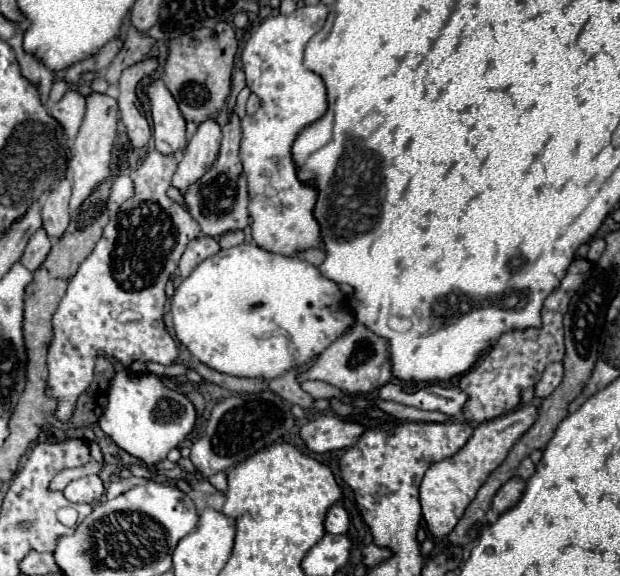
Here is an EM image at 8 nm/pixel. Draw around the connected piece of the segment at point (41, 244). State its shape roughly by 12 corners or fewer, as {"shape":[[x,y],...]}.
{"shape":[[43,231],[29,239],[21,263],[35,271],[51,251]]}

